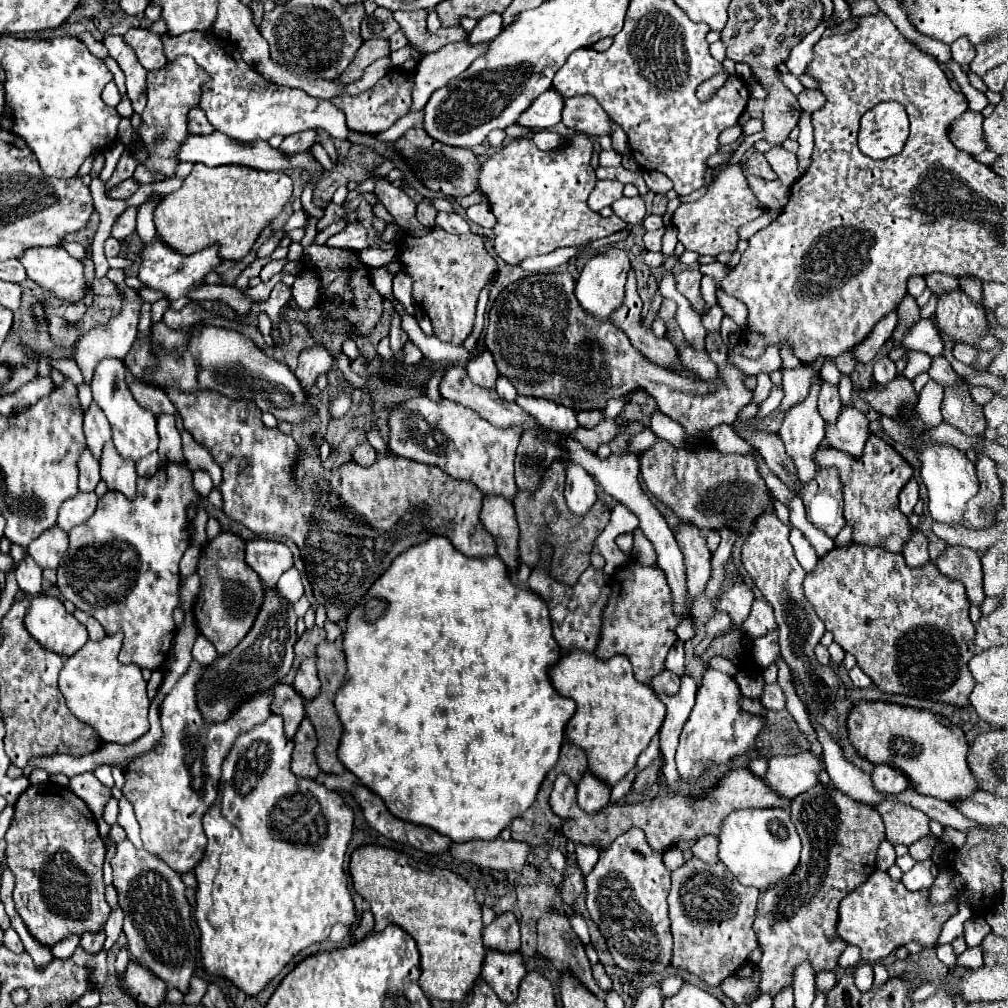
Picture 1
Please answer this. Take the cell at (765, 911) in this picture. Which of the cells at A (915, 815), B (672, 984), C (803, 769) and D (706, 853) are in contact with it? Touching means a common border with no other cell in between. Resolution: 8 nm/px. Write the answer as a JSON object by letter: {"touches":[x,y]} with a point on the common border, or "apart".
{"A":{"touches":[882,821]},"B":"apart","C":{"touches":[806,791]},"D":"apart"}

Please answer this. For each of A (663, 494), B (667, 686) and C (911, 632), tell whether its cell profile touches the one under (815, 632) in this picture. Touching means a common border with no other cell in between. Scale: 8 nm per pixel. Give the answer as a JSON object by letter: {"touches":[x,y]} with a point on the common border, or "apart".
{"A":{"touches":[758,517]},"B":"apart","C":{"touches":[810,603]}}

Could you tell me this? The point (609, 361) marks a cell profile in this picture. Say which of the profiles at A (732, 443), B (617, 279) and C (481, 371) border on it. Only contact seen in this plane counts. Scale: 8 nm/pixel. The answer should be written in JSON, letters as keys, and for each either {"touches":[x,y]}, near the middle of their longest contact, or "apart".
{"A":{"touches":[717,426]},"B":{"touches":[583,308]},"C":{"touches":[493,359]}}

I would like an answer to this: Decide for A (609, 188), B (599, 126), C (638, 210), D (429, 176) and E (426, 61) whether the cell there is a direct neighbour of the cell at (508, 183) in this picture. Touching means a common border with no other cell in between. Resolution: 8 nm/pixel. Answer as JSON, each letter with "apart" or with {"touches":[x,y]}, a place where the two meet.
{"A":{"touches":[588,197]},"B":{"touches":[583,133]},"C":{"touches":[620,218]},"D":{"touches":[477,177]},"E":"apart"}

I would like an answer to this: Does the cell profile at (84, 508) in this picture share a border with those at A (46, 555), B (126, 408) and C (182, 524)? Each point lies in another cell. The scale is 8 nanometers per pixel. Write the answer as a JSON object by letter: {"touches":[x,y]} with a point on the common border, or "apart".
{"A":{"touches":[62,528]},"B":"apart","C":{"touches":[87,518]}}

